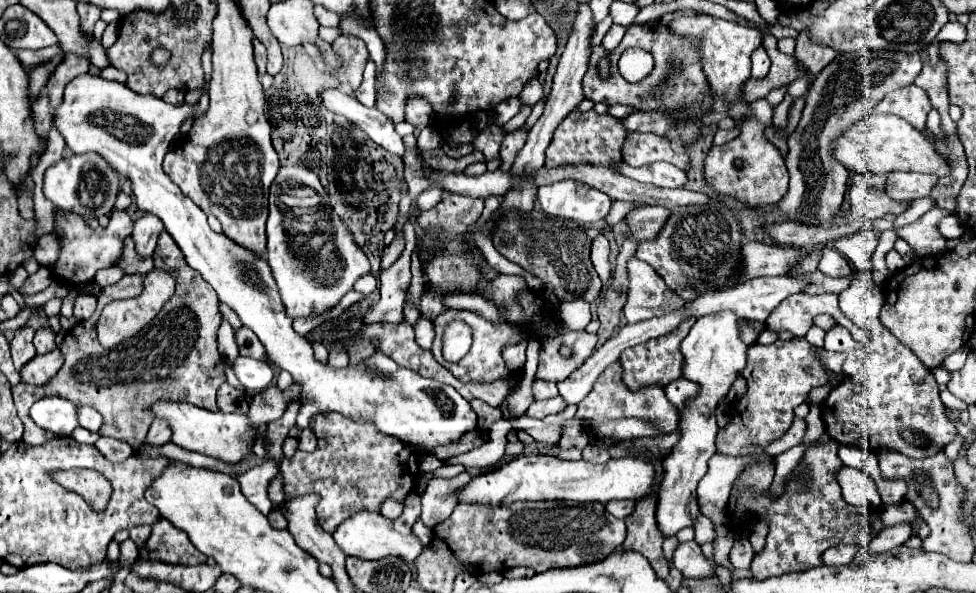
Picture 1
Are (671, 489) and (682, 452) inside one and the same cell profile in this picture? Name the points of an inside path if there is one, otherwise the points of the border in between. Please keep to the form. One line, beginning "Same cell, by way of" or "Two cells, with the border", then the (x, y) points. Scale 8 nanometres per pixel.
Same cell, by way of (669, 488)

